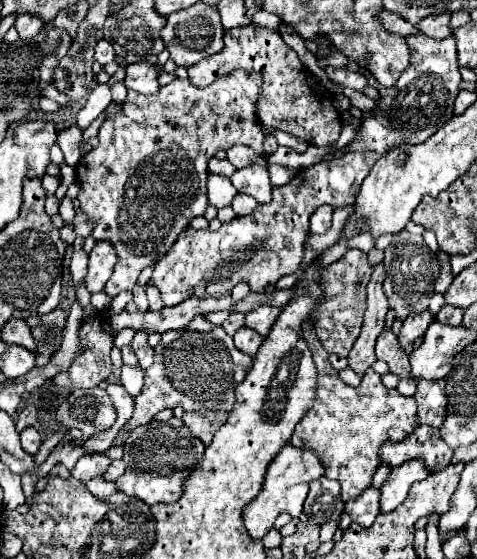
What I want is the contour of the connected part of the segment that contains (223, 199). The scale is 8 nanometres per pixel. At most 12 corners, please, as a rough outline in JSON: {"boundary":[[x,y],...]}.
{"boundary":[[208,173],[212,207],[230,205],[236,189],[228,177]]}

